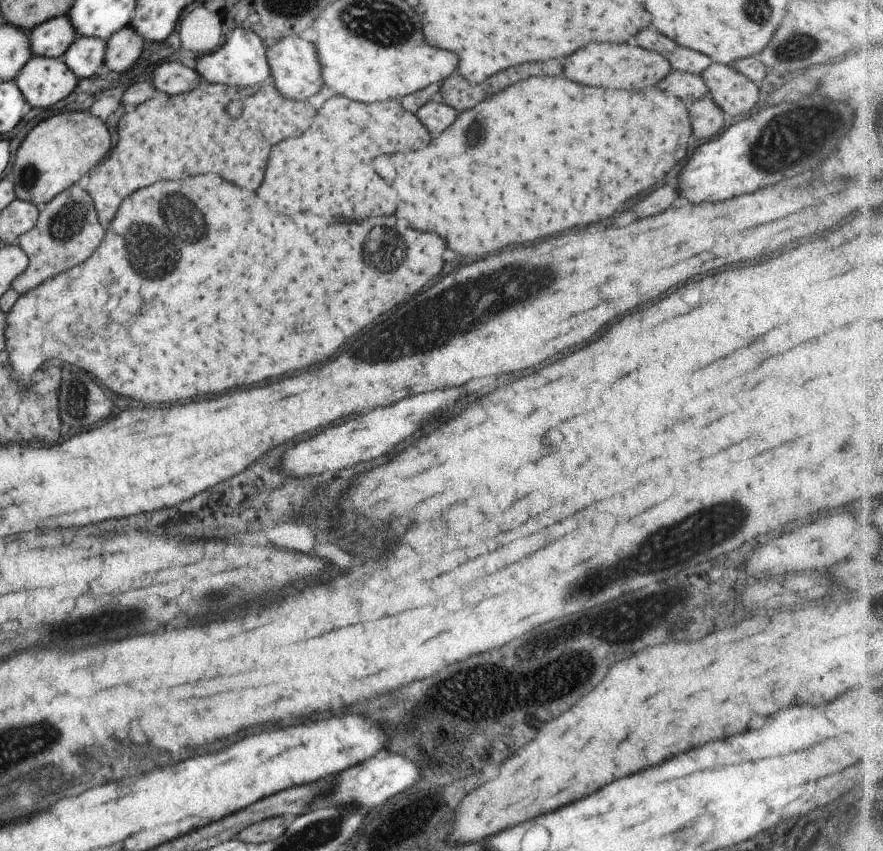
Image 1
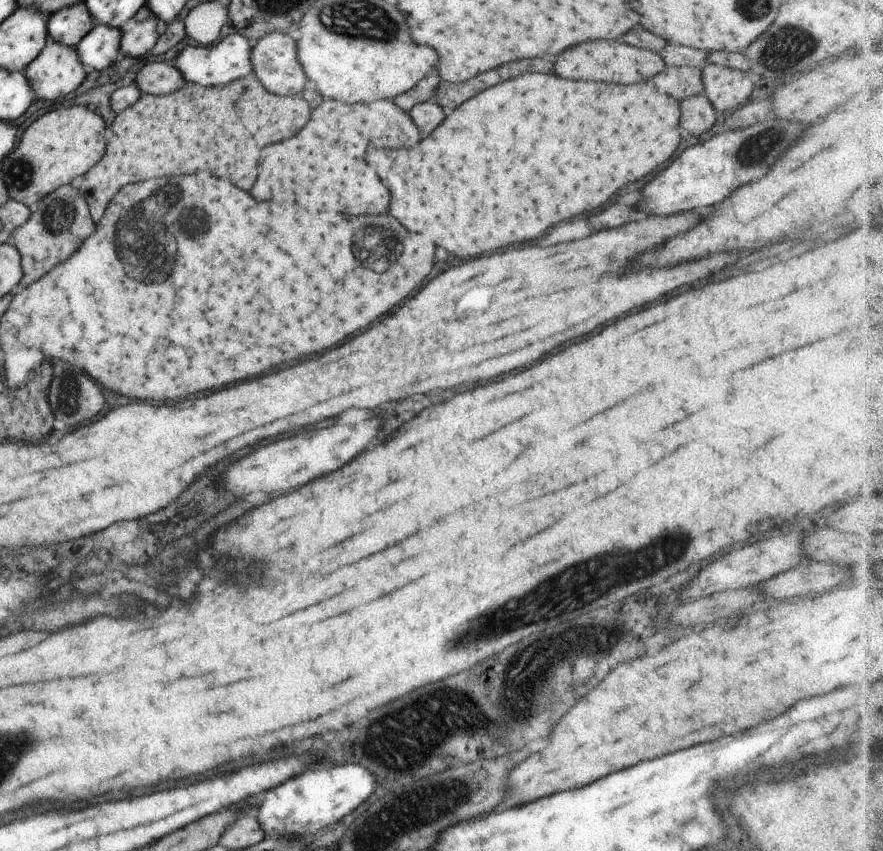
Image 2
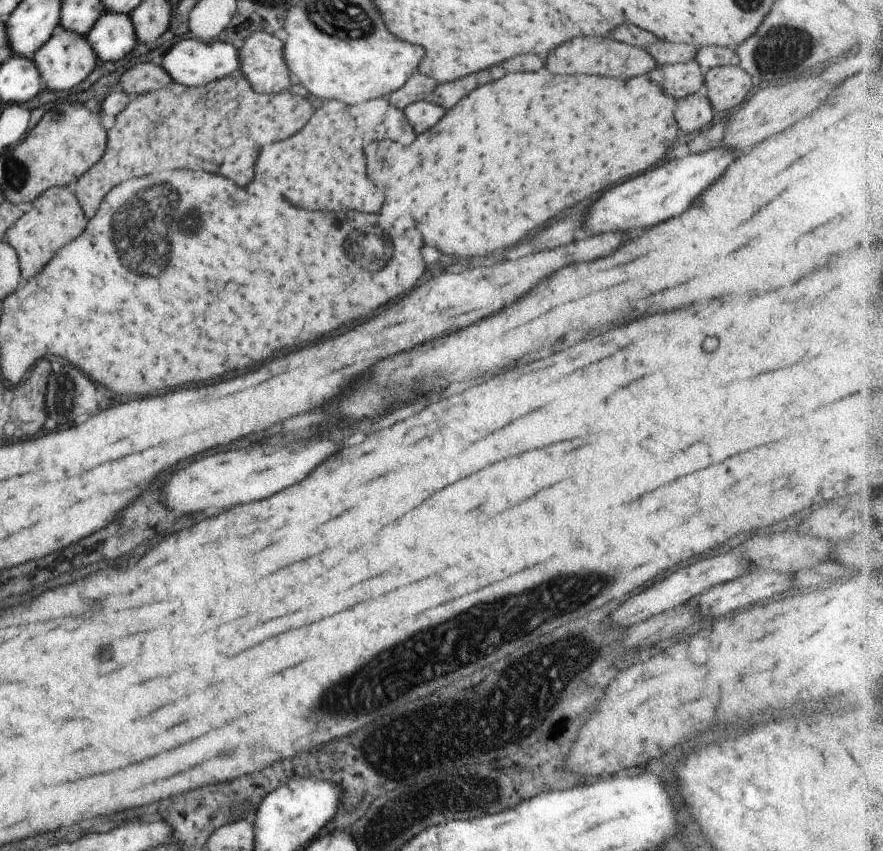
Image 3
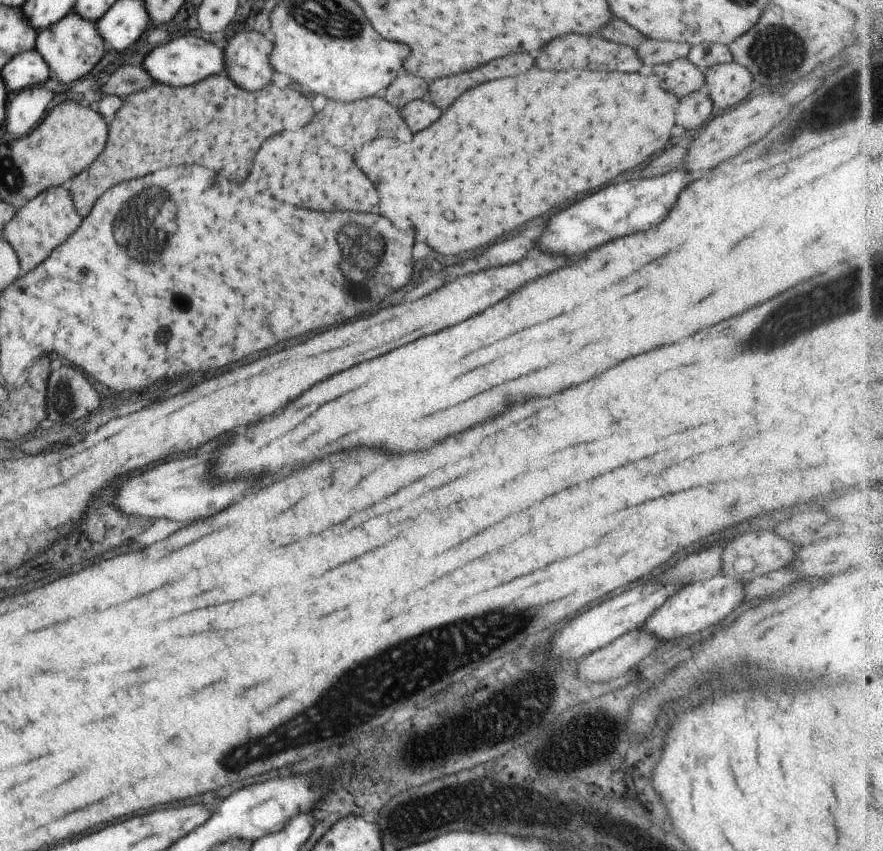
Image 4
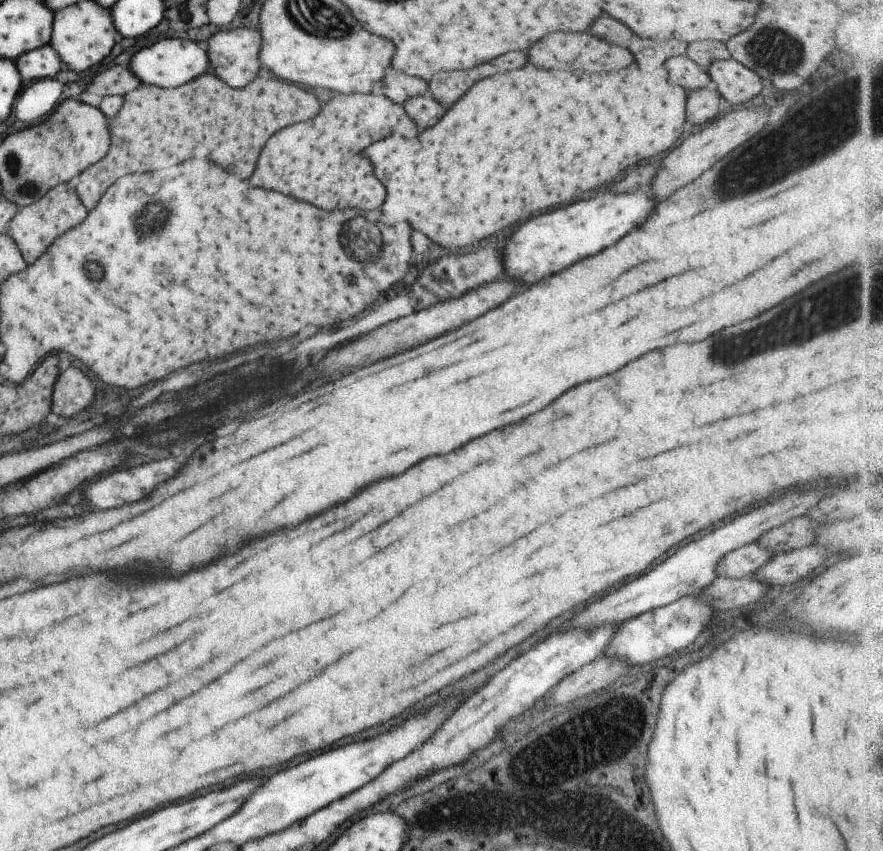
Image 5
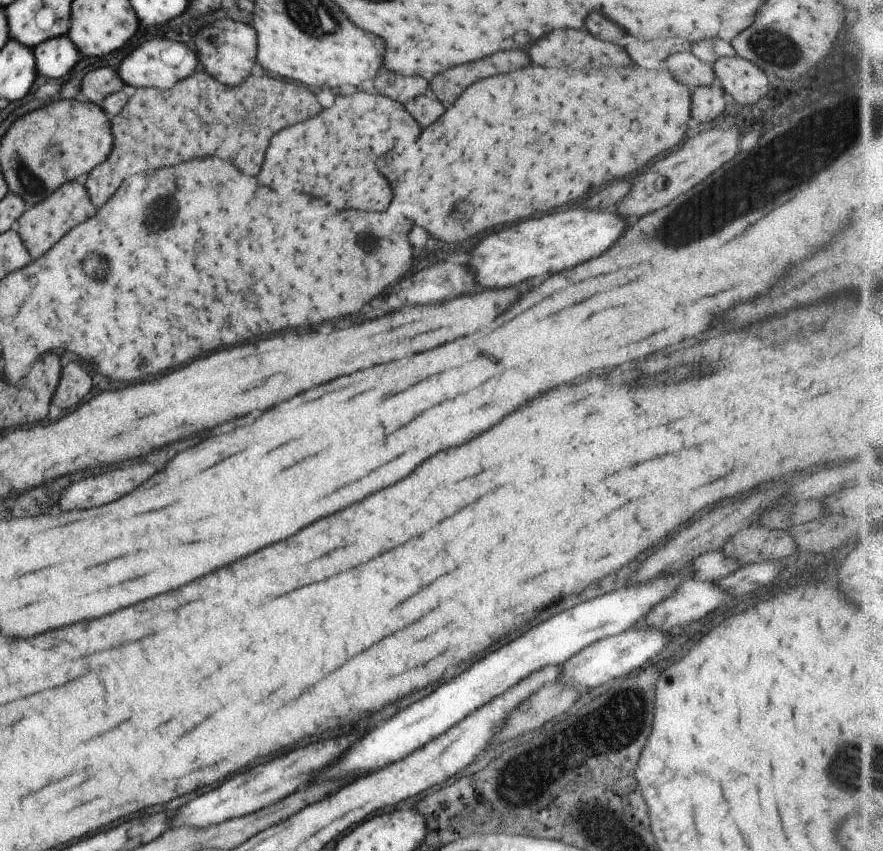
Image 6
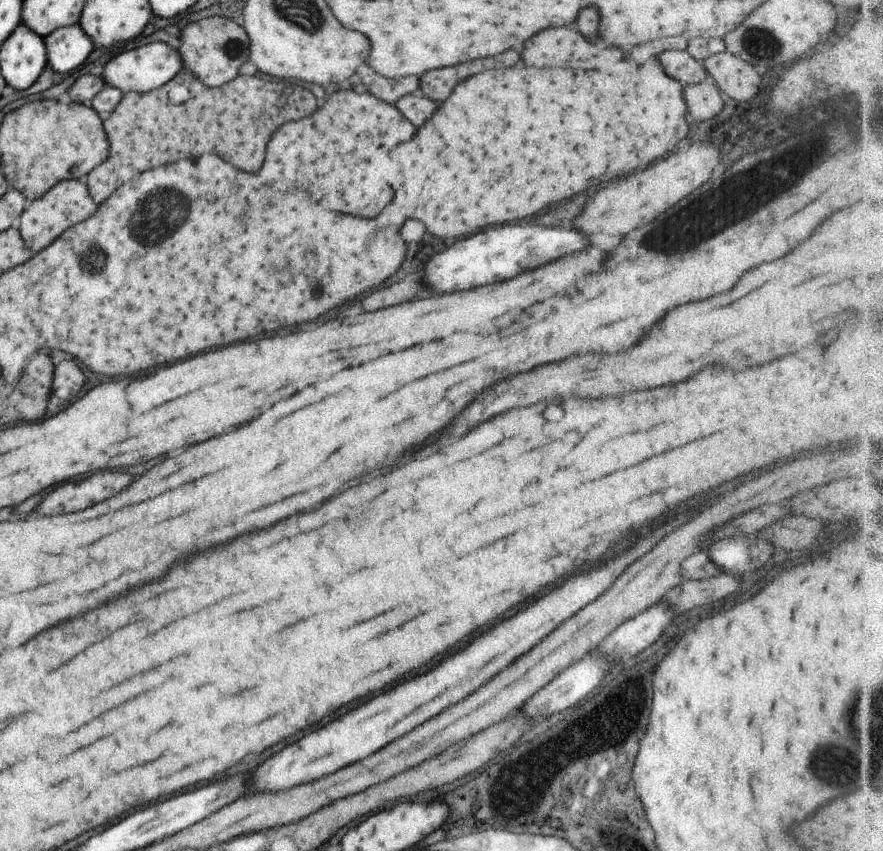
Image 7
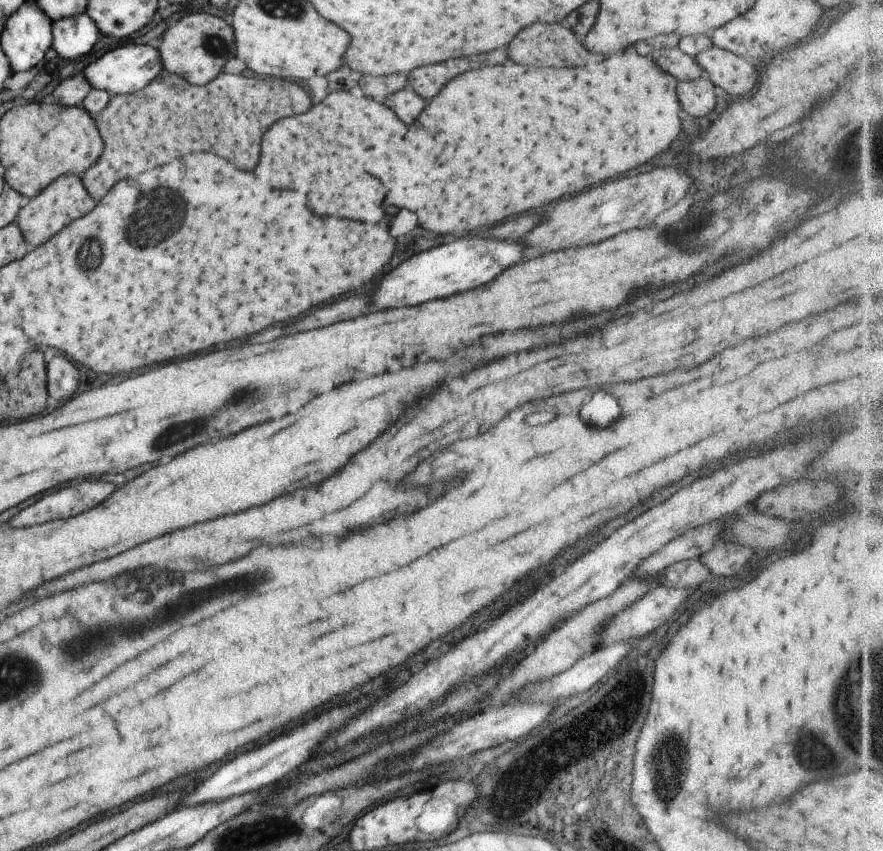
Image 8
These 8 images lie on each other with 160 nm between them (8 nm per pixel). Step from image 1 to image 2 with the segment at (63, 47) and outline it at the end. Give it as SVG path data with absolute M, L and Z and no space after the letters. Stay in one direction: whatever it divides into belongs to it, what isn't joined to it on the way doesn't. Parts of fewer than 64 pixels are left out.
M84 1L61 8L48 16L50 38L75 47L93 27L94 20Z

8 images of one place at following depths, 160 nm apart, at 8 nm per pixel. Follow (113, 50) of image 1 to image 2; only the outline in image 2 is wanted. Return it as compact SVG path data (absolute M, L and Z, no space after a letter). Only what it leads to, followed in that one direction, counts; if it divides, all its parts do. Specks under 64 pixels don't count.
M146 4L139 11L121 25L122 56L142 56L152 50L158 38L164 34L159 18Z

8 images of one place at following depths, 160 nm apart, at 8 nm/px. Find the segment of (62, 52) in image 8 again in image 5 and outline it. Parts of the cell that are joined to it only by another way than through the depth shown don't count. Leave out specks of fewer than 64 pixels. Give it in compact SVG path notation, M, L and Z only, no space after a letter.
M50 44L25 52L15 60L15 65L19 70L23 86L40 79L52 79L60 70L64 70L60 55Z

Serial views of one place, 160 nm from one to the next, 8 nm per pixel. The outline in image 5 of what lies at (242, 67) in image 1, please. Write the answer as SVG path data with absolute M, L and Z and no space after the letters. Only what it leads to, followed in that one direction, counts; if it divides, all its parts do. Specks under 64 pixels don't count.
M180 38L162 39L148 48L142 48L134 58L131 58L128 68L138 80L162 88L176 88L180 84L194 80L200 74L210 72L209 56L205 46Z

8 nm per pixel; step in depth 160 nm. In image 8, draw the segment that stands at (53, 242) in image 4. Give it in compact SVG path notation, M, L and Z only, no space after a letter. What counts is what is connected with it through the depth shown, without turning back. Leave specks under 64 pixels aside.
M68 174L68 176L55 178L38 196L29 199L28 204L20 208L15 222L29 245L40 246L73 220L88 214L96 205L97 202L80 182L80 178L76 178L74 174Z

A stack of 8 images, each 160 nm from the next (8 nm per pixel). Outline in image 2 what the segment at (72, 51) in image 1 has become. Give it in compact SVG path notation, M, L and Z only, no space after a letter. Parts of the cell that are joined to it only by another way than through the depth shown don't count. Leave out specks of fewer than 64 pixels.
M94 24L76 46L82 64L87 70L106 70L121 59L121 38L118 27Z

